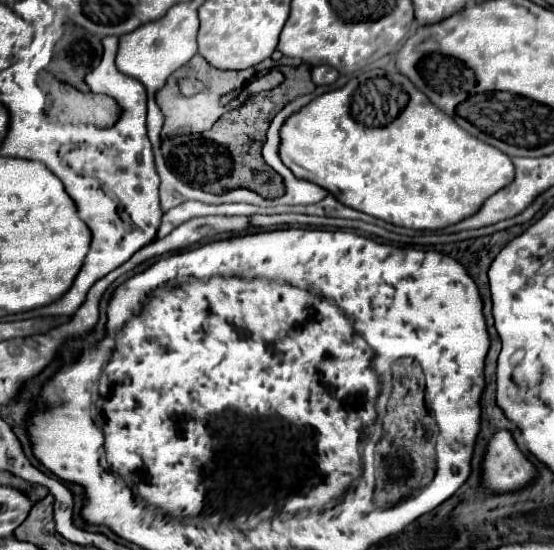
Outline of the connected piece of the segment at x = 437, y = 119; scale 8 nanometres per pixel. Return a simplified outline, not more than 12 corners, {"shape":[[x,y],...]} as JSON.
{"shape":[[395,69],[289,115],[343,205],[443,229],[515,177]]}

